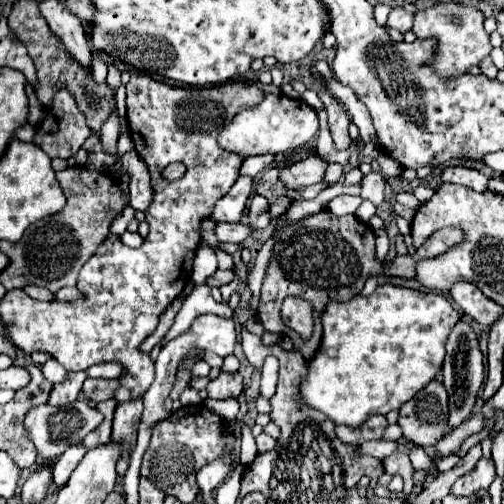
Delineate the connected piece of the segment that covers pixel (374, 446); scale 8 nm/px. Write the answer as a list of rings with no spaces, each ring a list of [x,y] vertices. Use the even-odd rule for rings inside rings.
[[[378,439],[378,441],[366,441],[366,443],[362,443],[358,449],[360,449],[362,455],[374,455],[376,459],[384,461],[386,457],[396,453],[398,443],[396,441],[382,441],[382,439]]]

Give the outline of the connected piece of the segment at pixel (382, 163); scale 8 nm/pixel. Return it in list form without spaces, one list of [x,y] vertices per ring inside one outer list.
[[[380,152],[376,157],[376,160],[380,167],[380,172],[387,177],[400,176],[402,174],[402,168],[398,167],[398,162],[394,161],[390,155],[386,155],[384,152]]]

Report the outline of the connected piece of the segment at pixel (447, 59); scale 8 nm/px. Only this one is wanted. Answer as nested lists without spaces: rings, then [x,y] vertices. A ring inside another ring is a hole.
[[[440,3],[436,7],[428,7],[428,9],[420,9],[414,17],[414,27],[412,31],[416,33],[416,37],[426,39],[426,37],[436,37],[438,39],[438,47],[436,47],[436,57],[434,57],[434,67],[438,71],[440,77],[454,77],[454,75],[462,75],[468,71],[468,67],[478,65],[480,59],[484,59],[490,51],[490,37],[484,31],[484,17],[478,9],[474,7],[466,7],[466,5],[454,5],[454,3]],[[456,13],[462,19],[462,25],[454,25],[450,21],[450,15]]]

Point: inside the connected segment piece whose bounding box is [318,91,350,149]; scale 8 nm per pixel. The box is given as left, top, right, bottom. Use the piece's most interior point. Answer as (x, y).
(338, 120)

